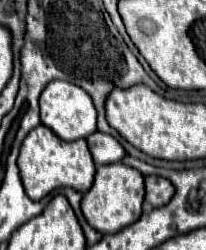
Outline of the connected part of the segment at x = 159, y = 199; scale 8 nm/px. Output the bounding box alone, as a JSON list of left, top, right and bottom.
[145,175,175,207]

